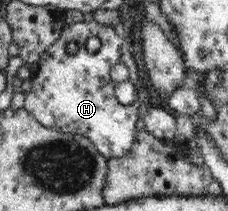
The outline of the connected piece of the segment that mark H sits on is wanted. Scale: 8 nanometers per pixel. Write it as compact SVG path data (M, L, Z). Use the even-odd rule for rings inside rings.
M82 21L69 27L65 26L60 38L54 44L51 44L46 49L46 52L41 54L39 70L31 78L32 87L30 91L25 93L25 110L44 127L53 128L66 134L78 134L89 138L95 144L98 152L108 160L124 156L135 143L138 110L141 109L139 97L144 89L138 75L138 68L134 66L124 41L122 48L113 50L112 40L114 38L106 36L106 32L92 32L94 26L94 21ZM90 37L99 38L101 43L99 49L91 53L86 49L86 41ZM68 42L79 42L80 49L74 56L67 55L66 51L64 51L64 46ZM115 64L124 64L128 68L129 79L134 84L136 92L136 99L131 105L125 106L121 104L116 99L116 95L114 95L114 88L116 88L117 84L112 80L110 70Z

